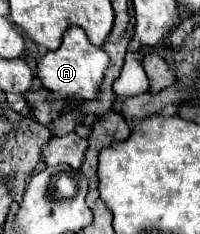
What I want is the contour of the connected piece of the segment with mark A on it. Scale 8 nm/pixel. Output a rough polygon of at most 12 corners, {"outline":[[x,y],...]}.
{"outline":[[68,26],[36,76],[60,98],[98,94],[108,54]]}

